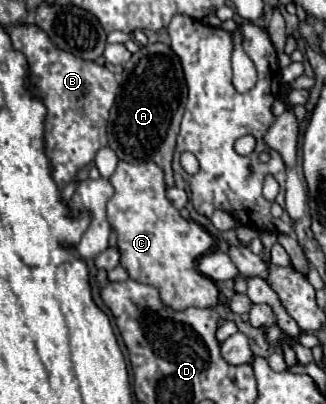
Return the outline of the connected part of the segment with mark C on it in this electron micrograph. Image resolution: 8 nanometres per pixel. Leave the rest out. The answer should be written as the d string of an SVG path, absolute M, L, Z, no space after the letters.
M120 161L116 171L110 177L114 187L114 197L108 201L108 223L116 231L118 237L118 251L120 251L120 265L128 271L130 279L138 283L156 285L160 289L160 299L174 311L186 307L214 307L218 303L218 289L214 281L206 275L196 271L196 261L206 255L214 245L214 237L194 221L184 219L172 203L166 199L166 185L164 185L164 171L152 163L126 163Z

